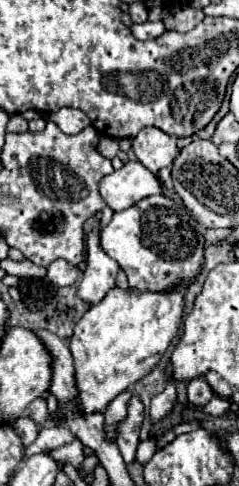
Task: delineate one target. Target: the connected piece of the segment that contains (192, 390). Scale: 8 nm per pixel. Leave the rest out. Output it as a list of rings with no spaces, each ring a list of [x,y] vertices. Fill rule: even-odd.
[[[192,379],[188,383],[188,401],[194,405],[206,405],[214,397],[206,379]]]

